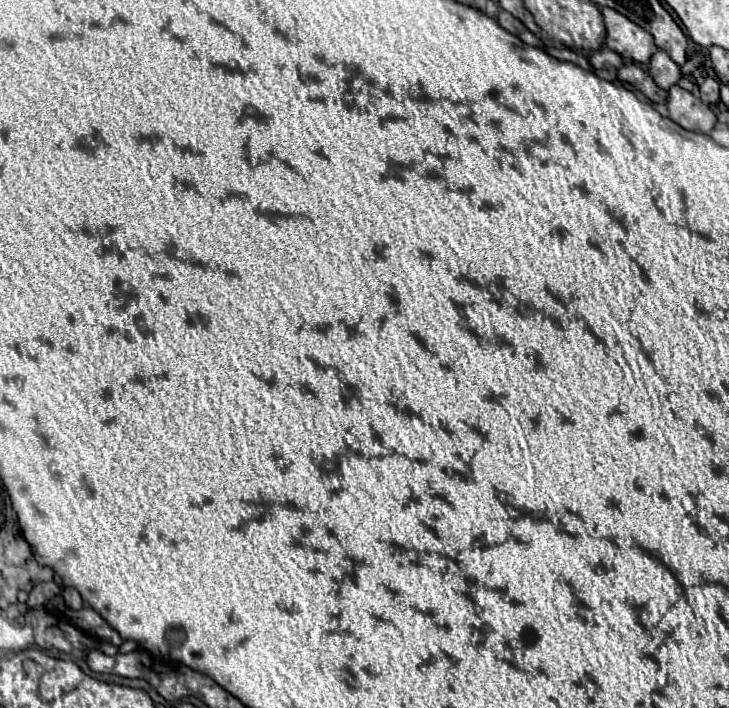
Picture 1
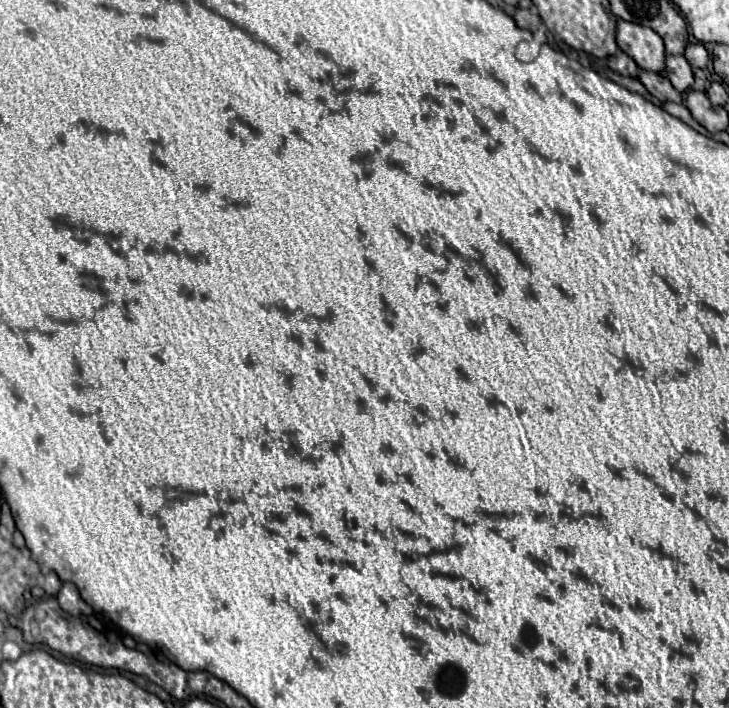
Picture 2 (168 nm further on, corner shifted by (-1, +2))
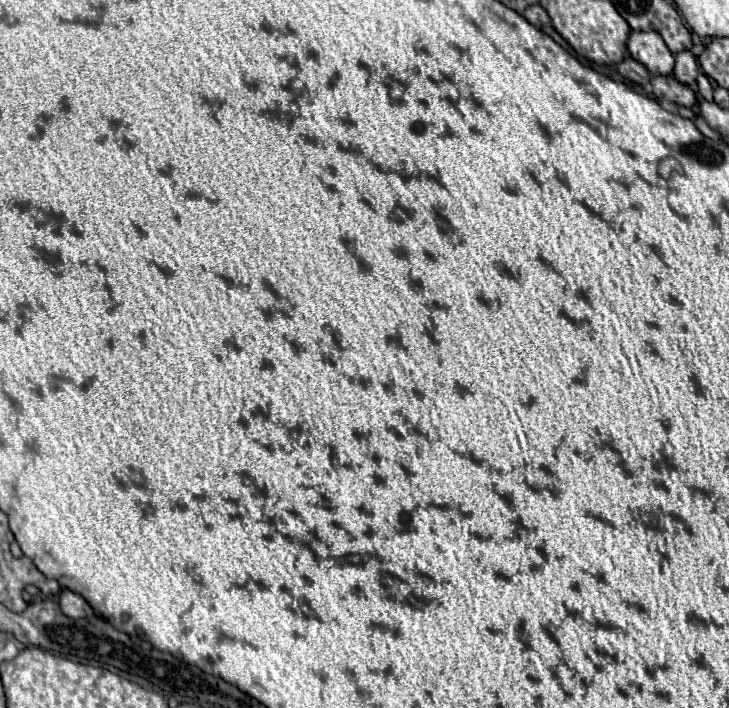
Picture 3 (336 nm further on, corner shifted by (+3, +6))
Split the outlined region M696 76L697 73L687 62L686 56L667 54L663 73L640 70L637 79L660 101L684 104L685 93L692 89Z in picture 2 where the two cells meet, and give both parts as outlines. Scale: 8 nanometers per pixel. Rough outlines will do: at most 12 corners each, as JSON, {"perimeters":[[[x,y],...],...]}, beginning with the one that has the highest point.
{"perimeters":[[[667,54],[663,74],[679,93],[692,89],[696,71],[686,56]],[[640,70],[637,79],[660,101],[684,104],[665,74]]]}

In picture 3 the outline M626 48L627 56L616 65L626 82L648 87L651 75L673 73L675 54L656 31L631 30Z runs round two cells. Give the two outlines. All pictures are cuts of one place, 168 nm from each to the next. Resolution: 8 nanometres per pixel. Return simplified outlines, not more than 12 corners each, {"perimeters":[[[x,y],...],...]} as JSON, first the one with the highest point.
{"perimeters":[[[631,30],[628,54],[651,75],[671,75],[675,54],[656,31]],[[630,54],[616,66],[626,82],[648,87],[651,74]]]}

